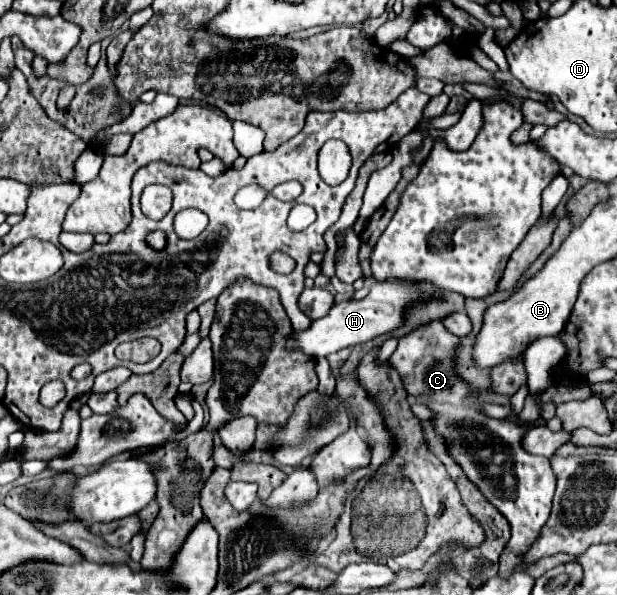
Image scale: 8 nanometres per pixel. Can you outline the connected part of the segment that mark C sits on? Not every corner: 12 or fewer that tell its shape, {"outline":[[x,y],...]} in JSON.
{"outline":[[442,323],[388,365],[432,413],[450,457],[508,519],[510,577],[546,525],[556,475],[460,379]]}

